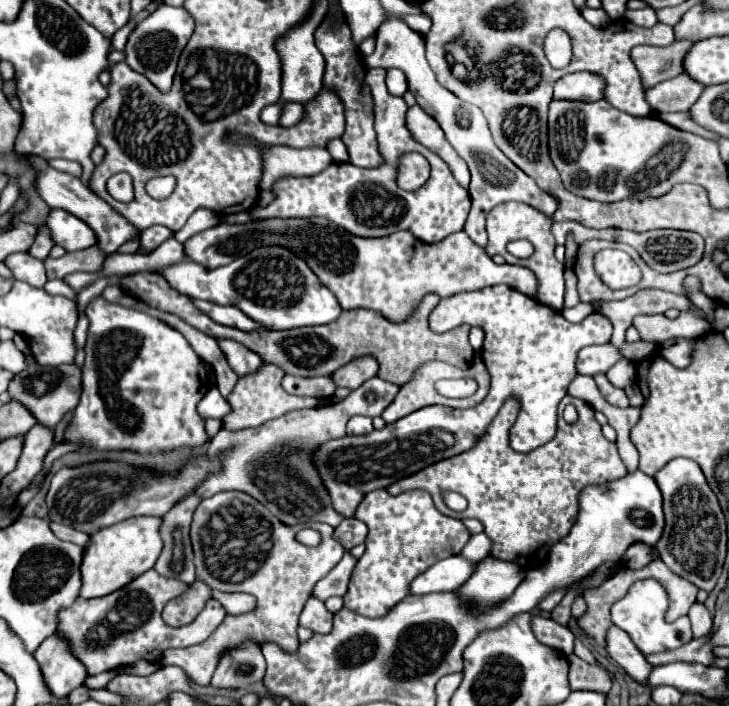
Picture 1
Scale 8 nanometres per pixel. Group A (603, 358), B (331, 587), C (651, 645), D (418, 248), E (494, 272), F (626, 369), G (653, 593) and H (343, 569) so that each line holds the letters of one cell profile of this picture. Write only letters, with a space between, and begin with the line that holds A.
A
B H
C G
D E
F

